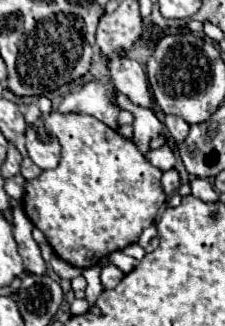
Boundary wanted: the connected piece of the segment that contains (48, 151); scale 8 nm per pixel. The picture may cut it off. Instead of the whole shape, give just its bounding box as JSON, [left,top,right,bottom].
[27,120,61,170]

